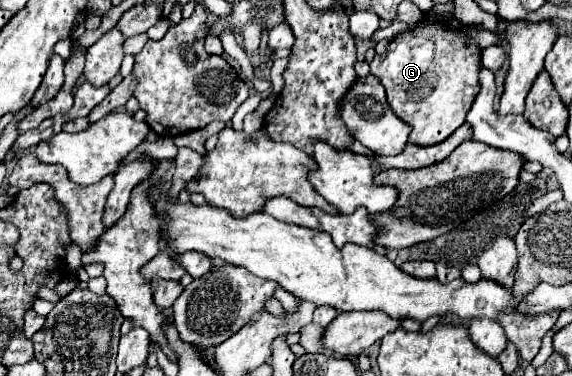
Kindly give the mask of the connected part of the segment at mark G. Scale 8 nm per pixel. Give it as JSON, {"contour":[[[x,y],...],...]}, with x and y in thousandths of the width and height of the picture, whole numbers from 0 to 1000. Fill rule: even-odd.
{"contour":[[[740,53],[719,85],[691,96],[677,138],[649,160],[649,197],[673,229],[677,271],[694,314],[719,335],[715,378],[760,388],[813,324],[813,303],[837,239],[837,165],[841,133],[816,122],[806,85],[785,85],[778,59]]]}

